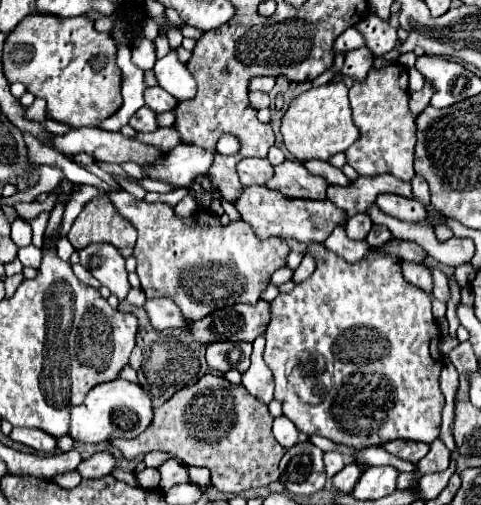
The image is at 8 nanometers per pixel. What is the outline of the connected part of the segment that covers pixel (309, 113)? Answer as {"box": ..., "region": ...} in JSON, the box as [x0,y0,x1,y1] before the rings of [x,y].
{"box":[282,81,358,163],"region":[[[330,81],[294,97],[282,117],[282,137],[286,149],[302,163],[310,159],[326,161],[336,153],[344,153],[358,139],[358,129],[352,123],[348,103],[348,87],[342,81]]]}

